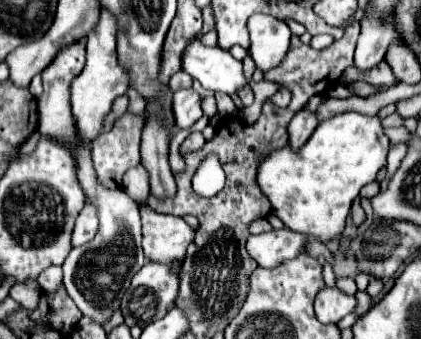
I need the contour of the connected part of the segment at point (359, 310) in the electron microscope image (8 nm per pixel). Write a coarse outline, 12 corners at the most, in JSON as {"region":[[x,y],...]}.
{"region":[[357,291],[355,313],[364,315],[372,298],[366,291]]}

